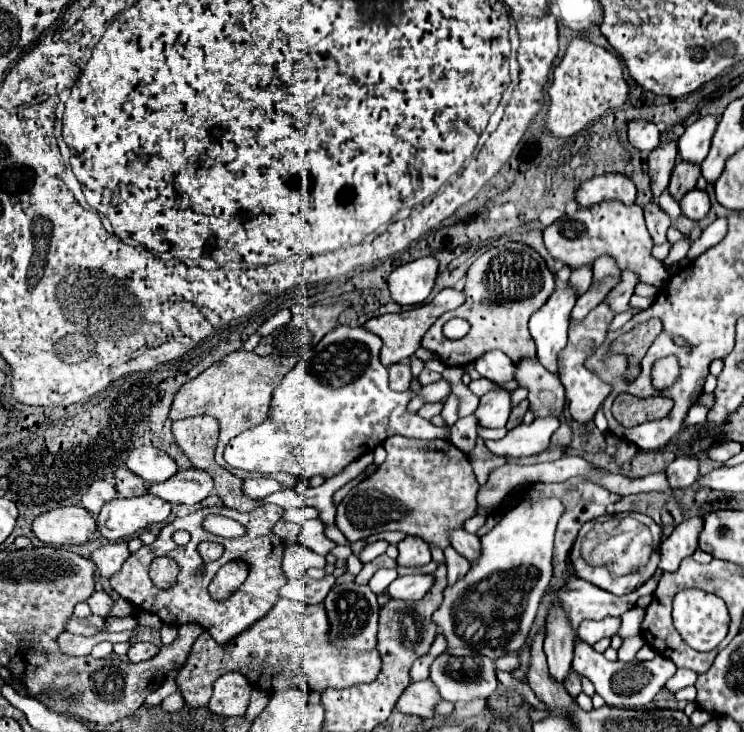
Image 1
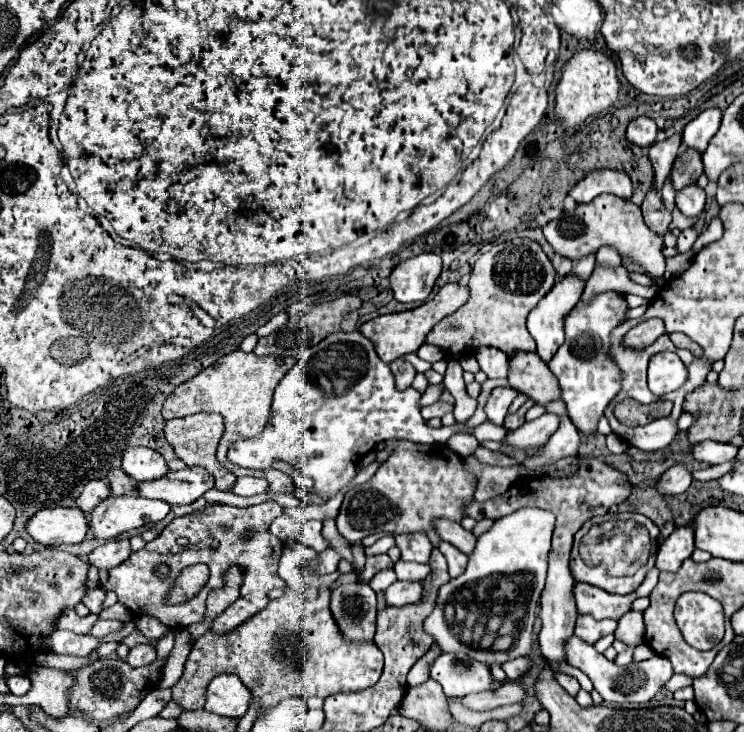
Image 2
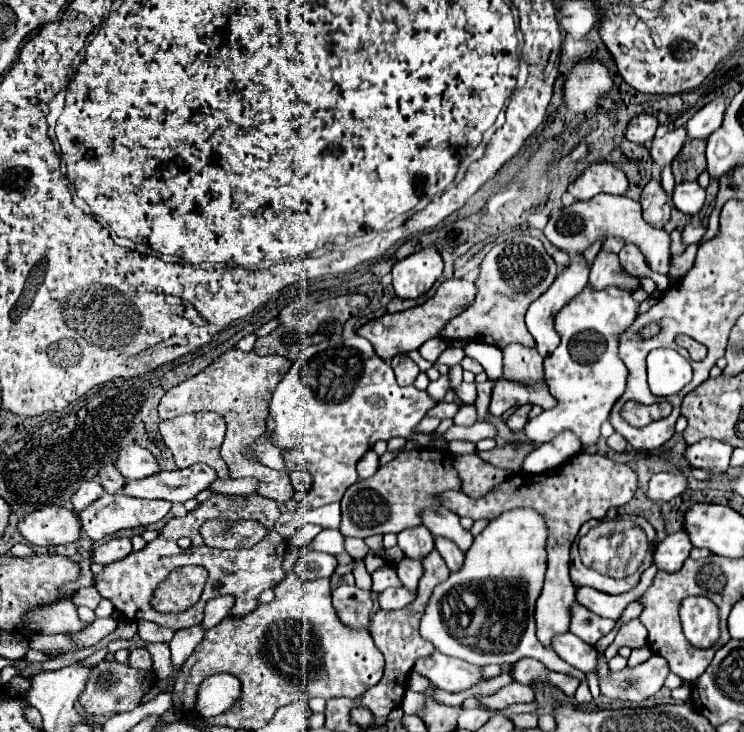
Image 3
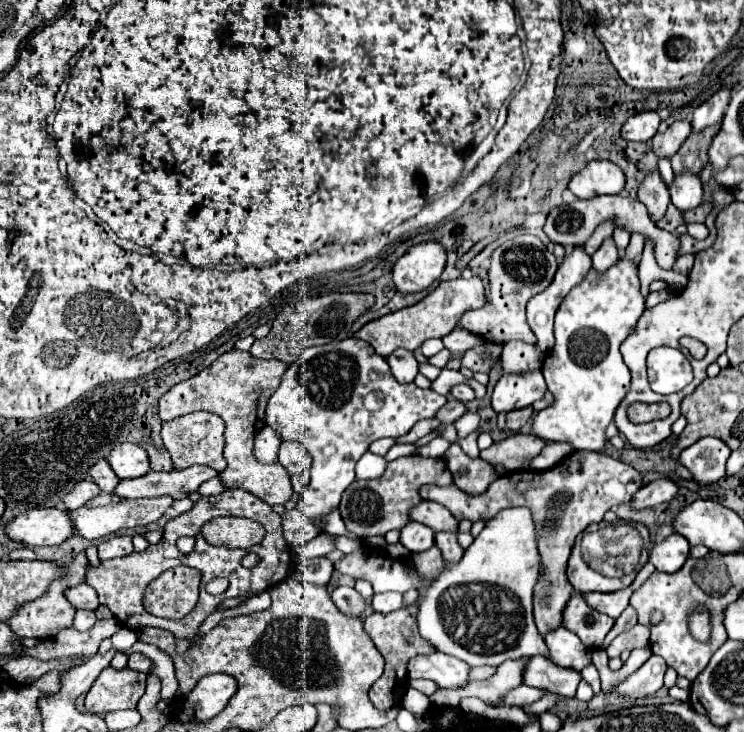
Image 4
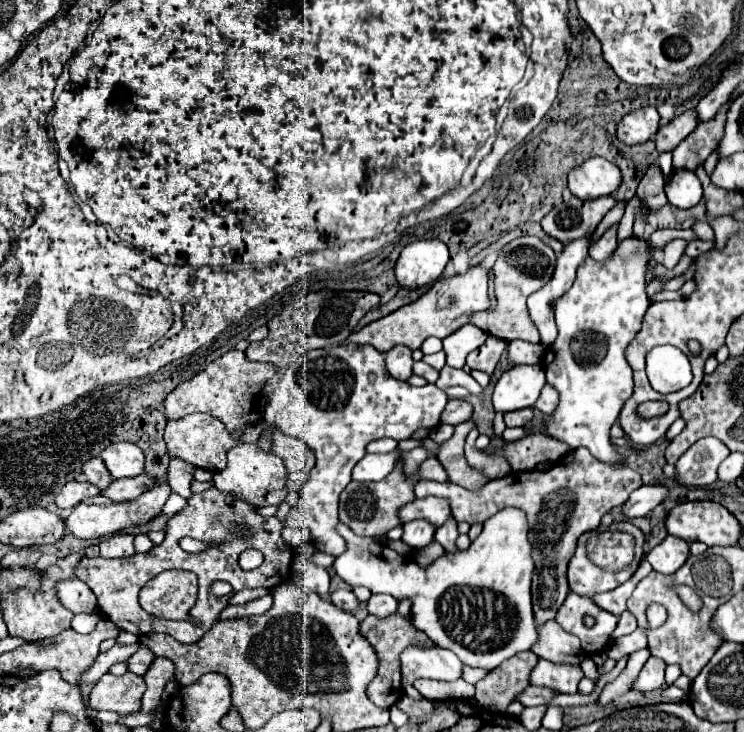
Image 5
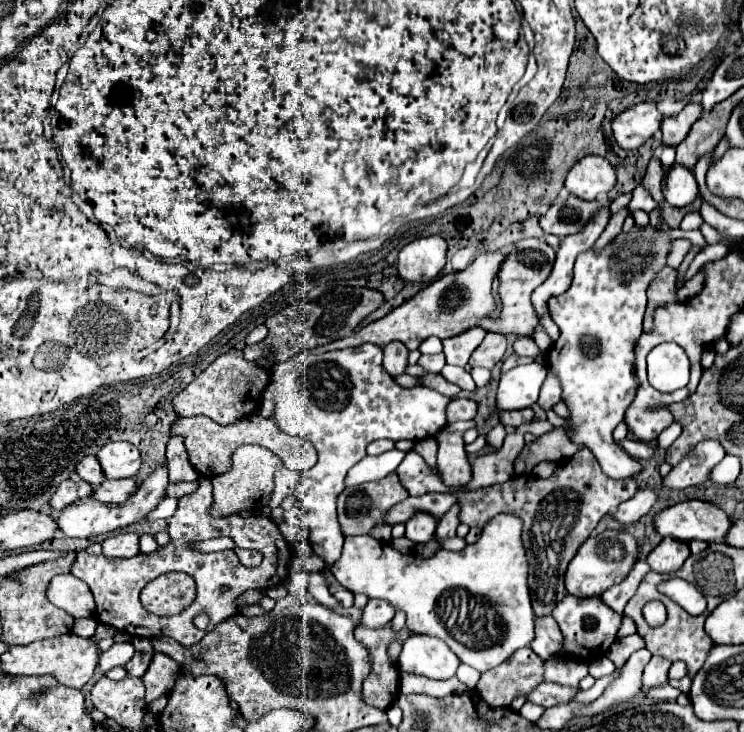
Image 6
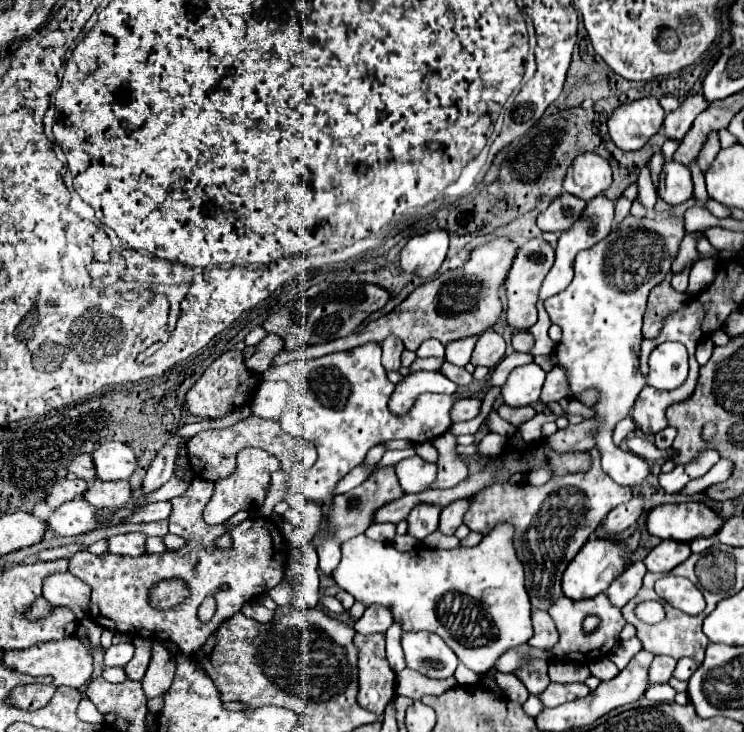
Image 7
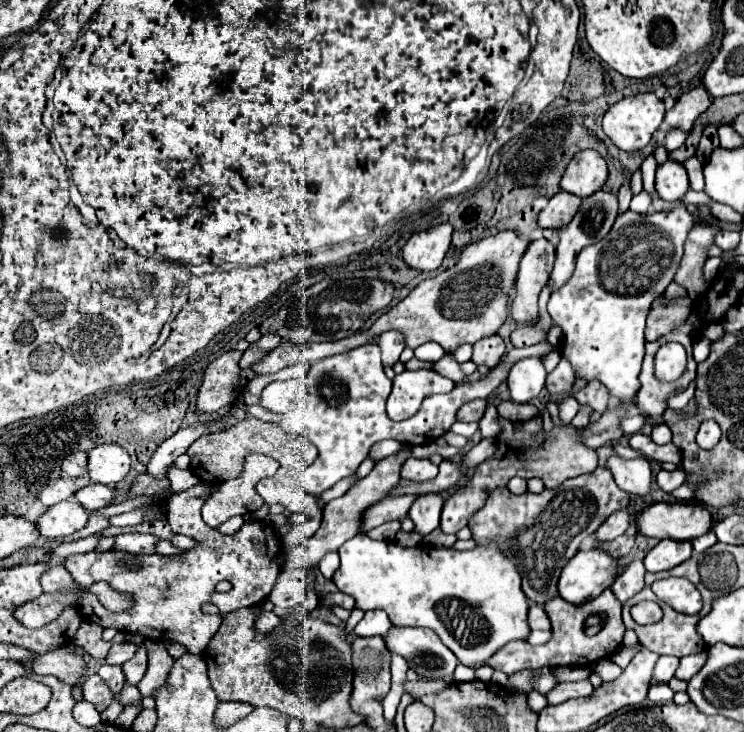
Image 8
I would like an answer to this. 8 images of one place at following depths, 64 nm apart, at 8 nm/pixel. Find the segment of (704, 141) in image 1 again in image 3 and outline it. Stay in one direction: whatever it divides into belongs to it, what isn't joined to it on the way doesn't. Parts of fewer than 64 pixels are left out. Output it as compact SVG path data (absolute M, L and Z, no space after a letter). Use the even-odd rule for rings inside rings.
M716 98L704 108L700 108L686 124L688 138L698 138L698 140L708 138L716 128L720 128L724 110L726 110L726 102L722 98Z

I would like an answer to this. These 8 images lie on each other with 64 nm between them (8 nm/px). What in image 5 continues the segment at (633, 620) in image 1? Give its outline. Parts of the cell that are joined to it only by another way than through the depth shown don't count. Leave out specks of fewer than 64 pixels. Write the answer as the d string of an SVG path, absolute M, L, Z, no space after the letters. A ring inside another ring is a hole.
M638 628L628 636L620 636L620 638L612 640L612 644L608 646L606 654L612 660L620 660L620 658L630 656L632 652L636 652L640 648L646 648L646 632Z

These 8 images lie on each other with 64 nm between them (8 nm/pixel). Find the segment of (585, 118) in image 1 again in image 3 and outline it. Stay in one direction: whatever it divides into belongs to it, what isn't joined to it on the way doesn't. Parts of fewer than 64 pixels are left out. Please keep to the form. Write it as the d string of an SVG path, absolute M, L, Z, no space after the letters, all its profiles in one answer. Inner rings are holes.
M582 60L568 74L564 86L564 104L574 114L586 114L598 106L598 98L612 90L612 76L600 60Z

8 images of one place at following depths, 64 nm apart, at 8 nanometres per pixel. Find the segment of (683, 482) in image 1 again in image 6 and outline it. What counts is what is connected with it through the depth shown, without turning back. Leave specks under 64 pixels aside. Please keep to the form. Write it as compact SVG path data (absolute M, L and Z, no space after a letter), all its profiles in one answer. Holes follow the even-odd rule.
M638 490L630 500L622 502L616 512L612 512L612 518L614 518L618 524L622 524L622 526L634 524L634 522L638 522L644 514L650 512L650 508L652 508L652 504L654 504L656 500L658 500L658 496L656 496L654 490Z

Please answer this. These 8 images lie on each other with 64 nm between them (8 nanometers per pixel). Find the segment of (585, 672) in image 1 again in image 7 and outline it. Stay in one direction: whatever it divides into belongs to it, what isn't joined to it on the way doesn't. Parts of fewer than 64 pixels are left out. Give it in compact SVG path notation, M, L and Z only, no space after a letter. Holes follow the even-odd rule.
M534 610L532 626L534 626L534 636L528 640L528 644L534 648L552 648L552 644L558 640L558 632L548 612ZM656 656L650 666L650 682L668 682L676 668L676 660L670 656Z

